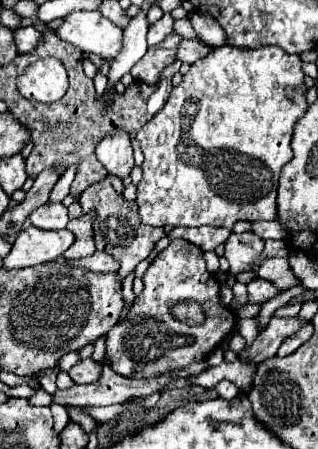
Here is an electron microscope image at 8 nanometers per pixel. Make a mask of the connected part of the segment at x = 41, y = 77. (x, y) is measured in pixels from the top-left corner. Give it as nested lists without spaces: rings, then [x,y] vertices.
[[[43,58],[27,66],[17,78],[21,96],[37,102],[57,102],[67,90],[67,72],[57,58]]]

